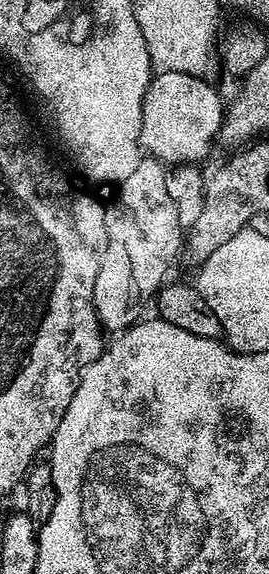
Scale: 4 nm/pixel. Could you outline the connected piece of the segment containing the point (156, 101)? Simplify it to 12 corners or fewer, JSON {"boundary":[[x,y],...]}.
{"boundary":[[157,73],[143,99],[141,148],[201,163],[223,124],[202,77]]}

